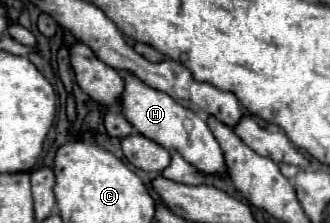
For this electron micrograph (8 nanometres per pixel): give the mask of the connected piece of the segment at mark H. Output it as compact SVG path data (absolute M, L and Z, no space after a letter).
M130 73L126 75L124 81L128 81L128 85L124 87L122 111L128 117L128 121L144 137L156 141L158 145L162 145L166 149L178 151L190 165L194 165L198 171L202 171L206 175L220 175L220 177L228 175L224 153L222 153L212 129L208 127L208 123L200 115L196 115L194 111L176 103L170 95L144 85L138 77L134 77Z

